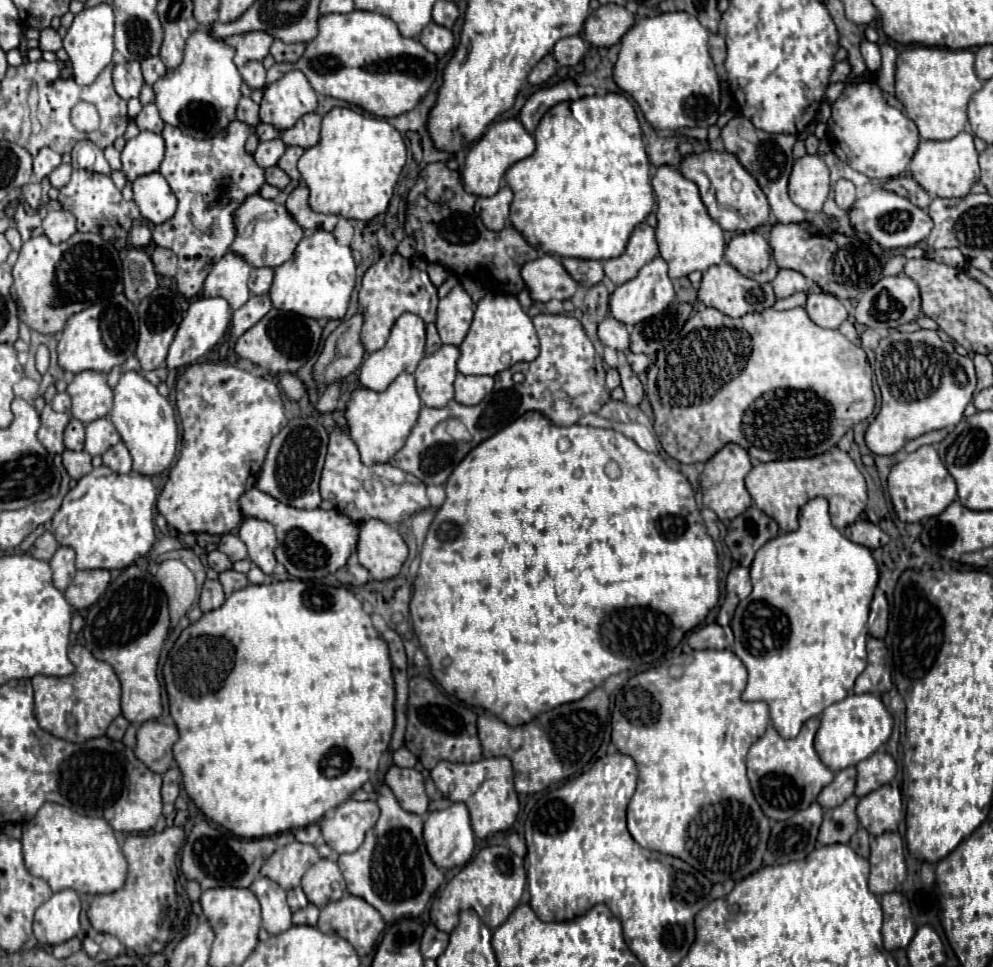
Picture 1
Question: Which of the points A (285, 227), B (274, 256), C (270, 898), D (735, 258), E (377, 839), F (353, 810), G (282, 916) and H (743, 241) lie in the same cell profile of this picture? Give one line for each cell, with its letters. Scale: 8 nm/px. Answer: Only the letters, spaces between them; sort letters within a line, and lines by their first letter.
A B
C G
D H
E
F

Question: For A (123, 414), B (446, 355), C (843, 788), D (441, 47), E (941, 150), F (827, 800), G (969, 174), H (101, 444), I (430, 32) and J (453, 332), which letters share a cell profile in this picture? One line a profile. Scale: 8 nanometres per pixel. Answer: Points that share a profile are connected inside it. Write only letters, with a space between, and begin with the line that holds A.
A
B
C F
D I
E G
H
J

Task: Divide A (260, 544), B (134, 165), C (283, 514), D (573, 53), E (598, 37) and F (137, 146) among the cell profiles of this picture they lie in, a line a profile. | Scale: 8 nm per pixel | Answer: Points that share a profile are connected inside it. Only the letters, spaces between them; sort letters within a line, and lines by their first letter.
A
B F
C
D
E

